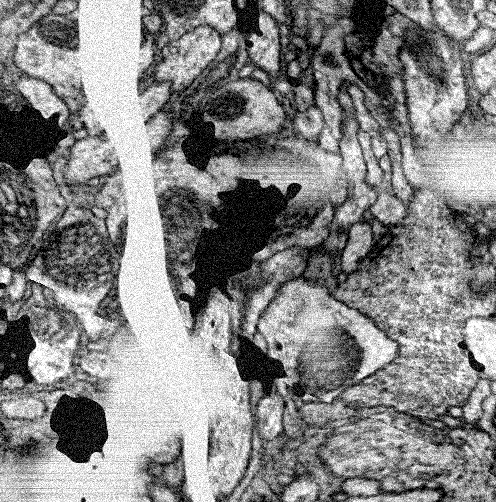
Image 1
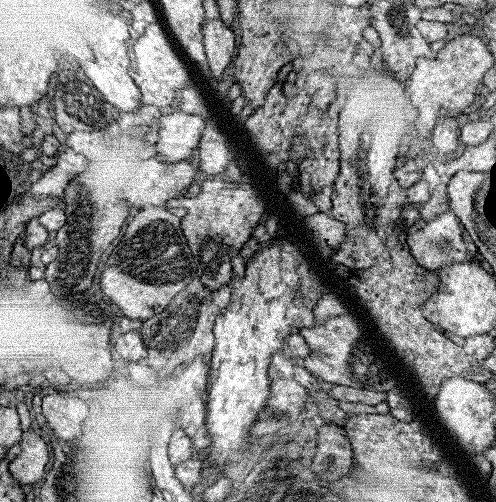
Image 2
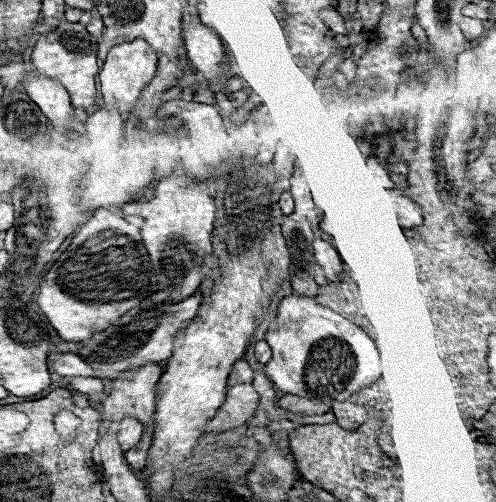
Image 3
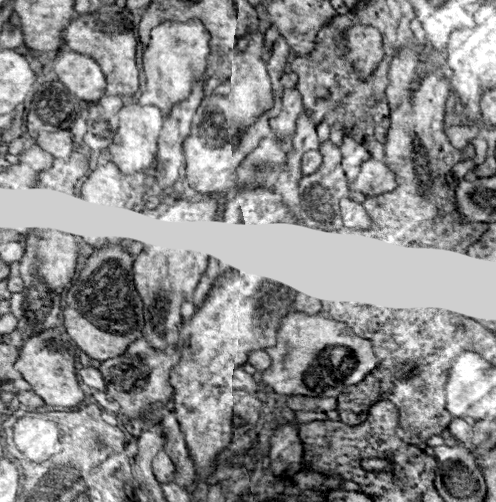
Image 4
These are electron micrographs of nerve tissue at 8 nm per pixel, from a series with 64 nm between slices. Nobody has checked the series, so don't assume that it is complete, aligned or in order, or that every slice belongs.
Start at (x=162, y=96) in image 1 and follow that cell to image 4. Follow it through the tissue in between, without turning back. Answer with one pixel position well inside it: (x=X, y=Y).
(x=137, y=147)

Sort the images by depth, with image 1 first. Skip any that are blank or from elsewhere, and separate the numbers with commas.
1, 3, 2, 4

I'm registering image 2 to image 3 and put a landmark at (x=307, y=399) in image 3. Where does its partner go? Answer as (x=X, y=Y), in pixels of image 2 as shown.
(x=358, y=391)

